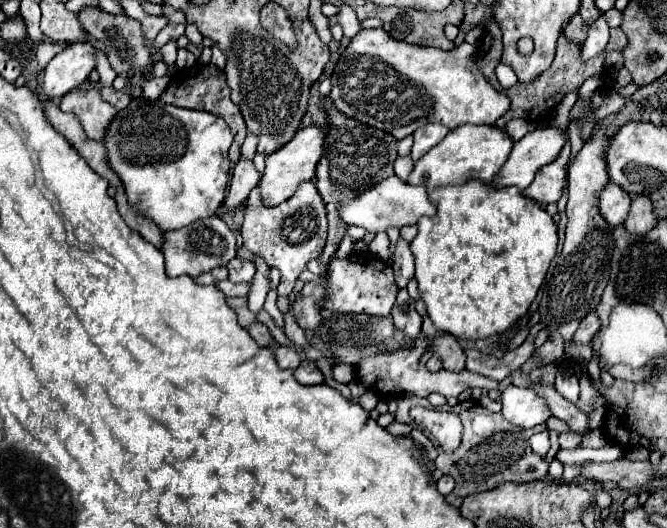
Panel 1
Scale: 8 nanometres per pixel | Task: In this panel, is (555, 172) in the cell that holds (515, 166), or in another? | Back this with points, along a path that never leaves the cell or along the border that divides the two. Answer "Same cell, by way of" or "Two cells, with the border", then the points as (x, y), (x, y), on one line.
Two cells, with the border (522, 191), (529, 187), (529, 184), (533, 182), (537, 172), (543, 166), (551, 164), (551, 162), (554, 162), (559, 157), (564, 146)

